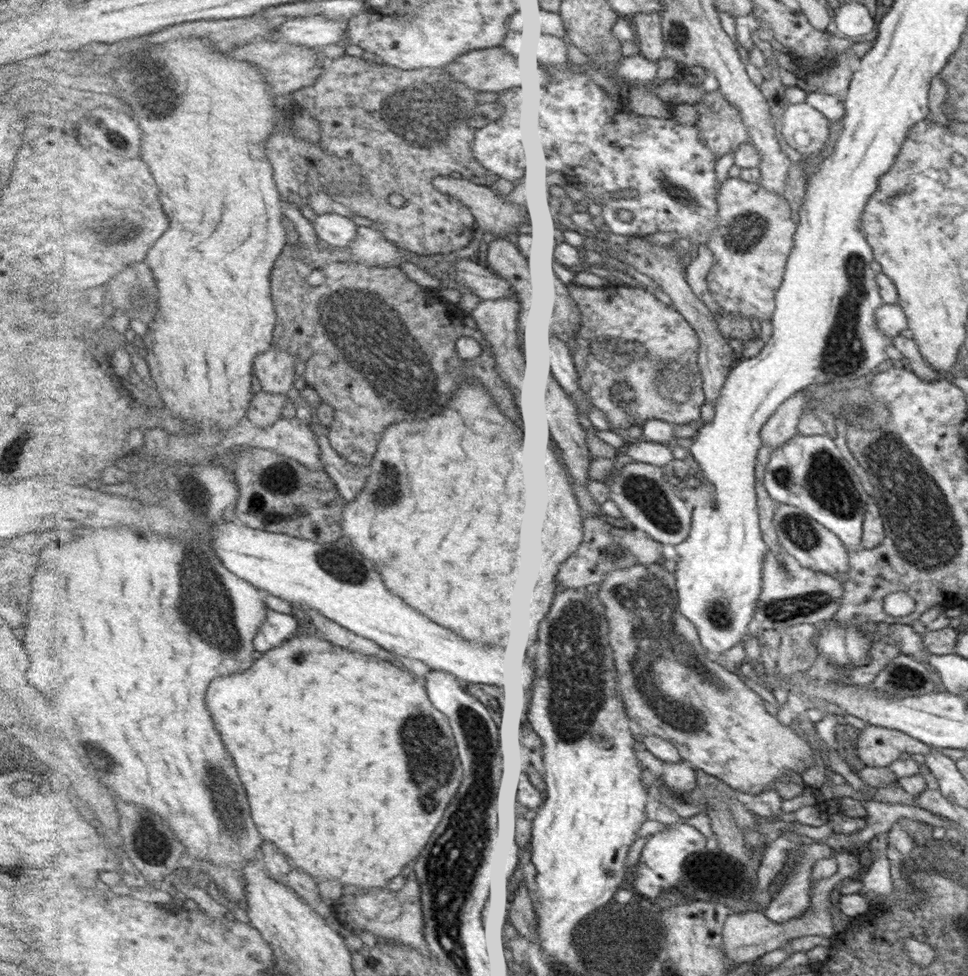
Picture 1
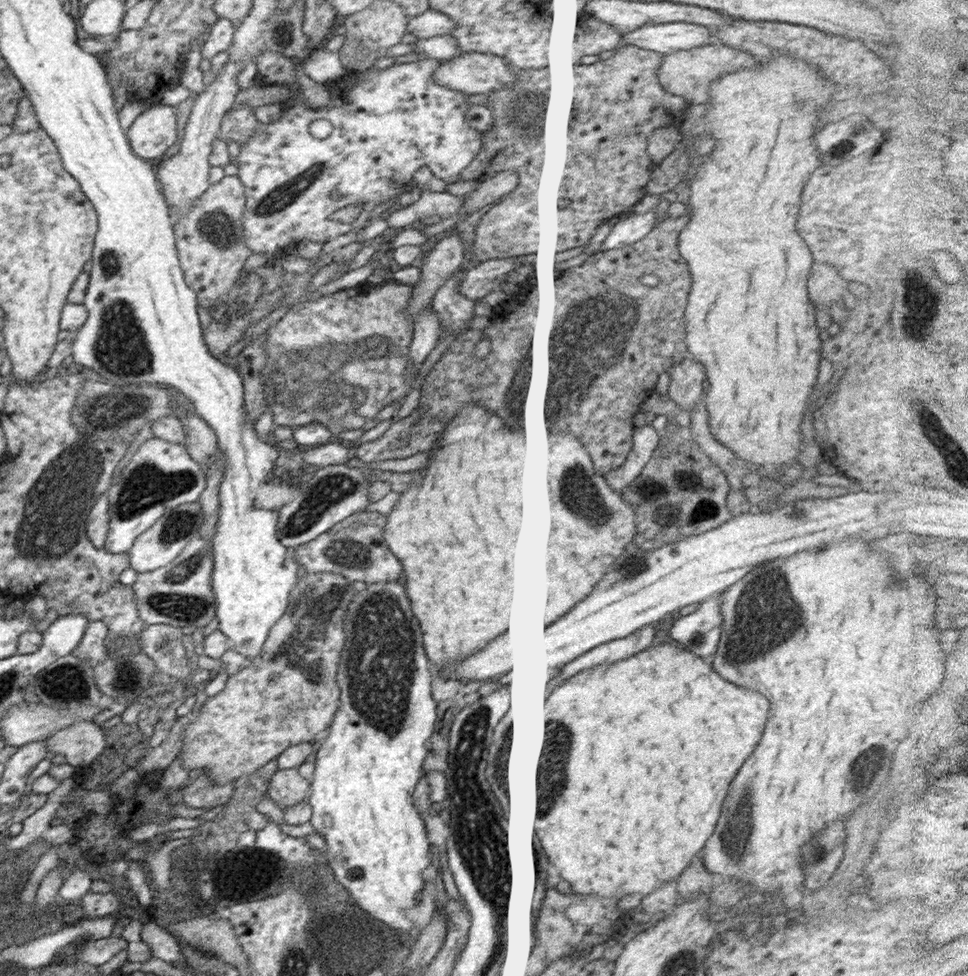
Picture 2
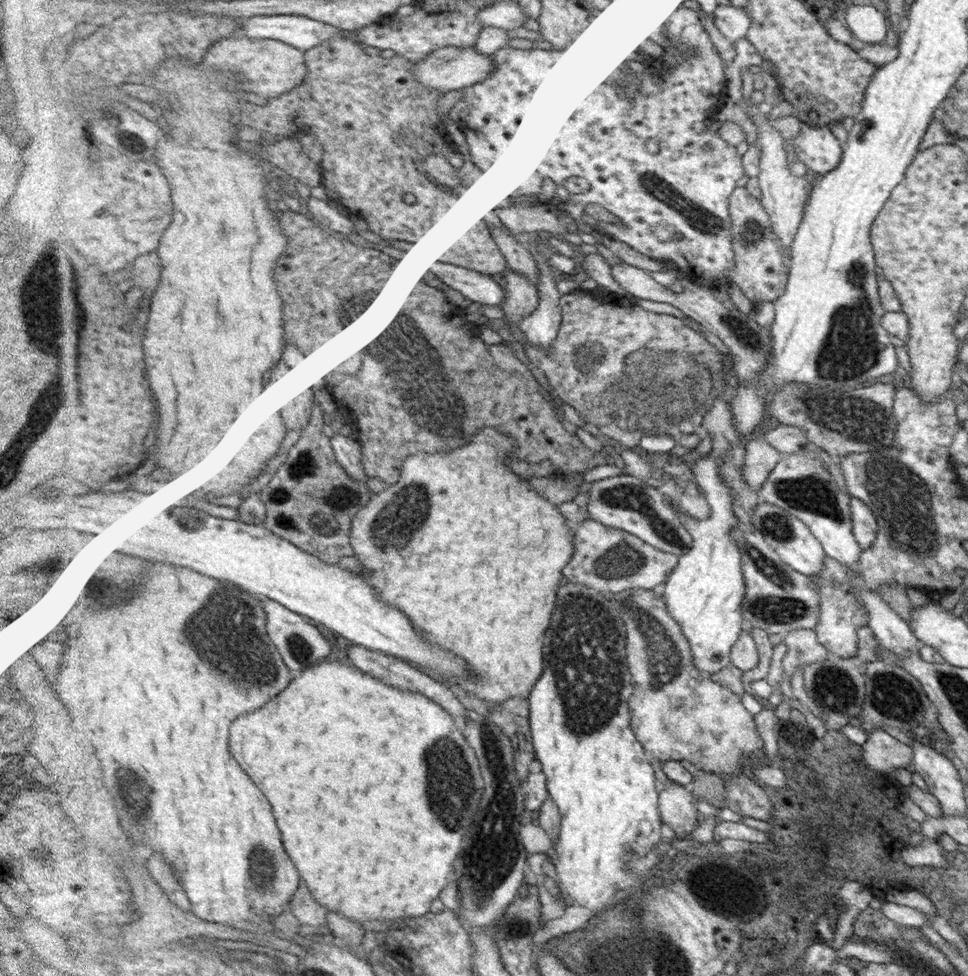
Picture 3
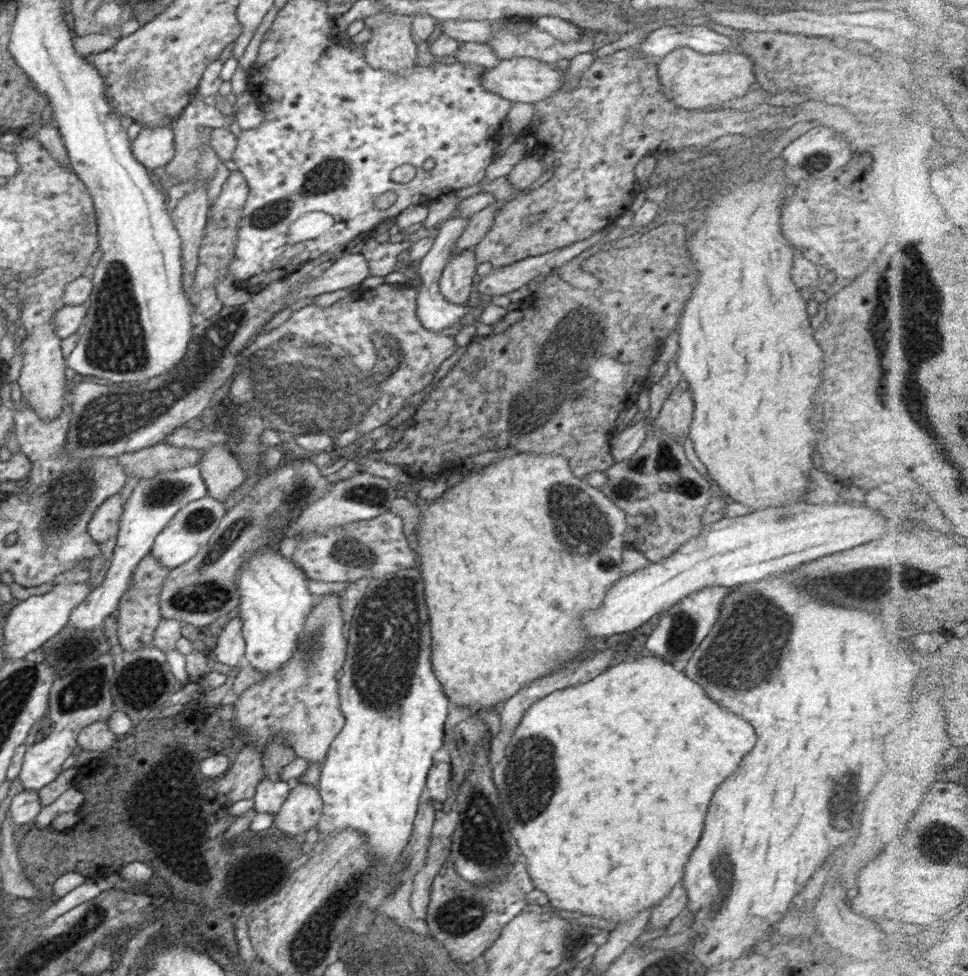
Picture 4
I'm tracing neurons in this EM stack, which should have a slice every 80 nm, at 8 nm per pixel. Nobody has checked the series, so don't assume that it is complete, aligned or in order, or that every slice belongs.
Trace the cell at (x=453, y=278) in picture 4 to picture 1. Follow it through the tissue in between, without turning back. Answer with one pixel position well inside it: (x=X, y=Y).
(x=496, y=318)

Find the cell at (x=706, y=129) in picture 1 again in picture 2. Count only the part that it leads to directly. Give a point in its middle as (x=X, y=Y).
(x=239, y=124)

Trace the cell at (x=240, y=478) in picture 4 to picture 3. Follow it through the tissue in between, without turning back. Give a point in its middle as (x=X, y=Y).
(x=760, y=459)

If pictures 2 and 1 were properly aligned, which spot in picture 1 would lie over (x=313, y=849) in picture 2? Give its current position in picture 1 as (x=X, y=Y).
(x=650, y=850)

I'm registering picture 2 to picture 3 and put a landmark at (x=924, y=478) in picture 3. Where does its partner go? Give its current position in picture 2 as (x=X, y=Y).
(x=35, y=475)

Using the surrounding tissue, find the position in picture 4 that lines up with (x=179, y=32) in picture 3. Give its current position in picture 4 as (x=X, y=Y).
(x=774, y=46)

